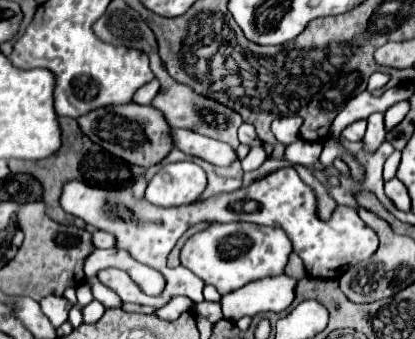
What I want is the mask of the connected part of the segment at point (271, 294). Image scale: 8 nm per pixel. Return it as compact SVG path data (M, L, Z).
M283 276L263 278L259 282L249 282L247 286L229 292L221 298L223 316L237 322L243 316L255 316L263 312L283 312L295 300L297 280Z

